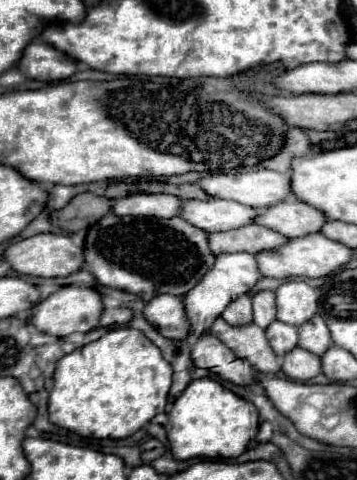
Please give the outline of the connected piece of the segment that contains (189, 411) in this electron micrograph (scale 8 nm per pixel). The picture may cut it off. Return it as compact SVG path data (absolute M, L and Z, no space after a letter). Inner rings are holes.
M209 377L195 379L177 397L165 425L169 447L179 461L187 459L235 459L247 450L259 429L259 415L251 401L225 389L219 381Z

